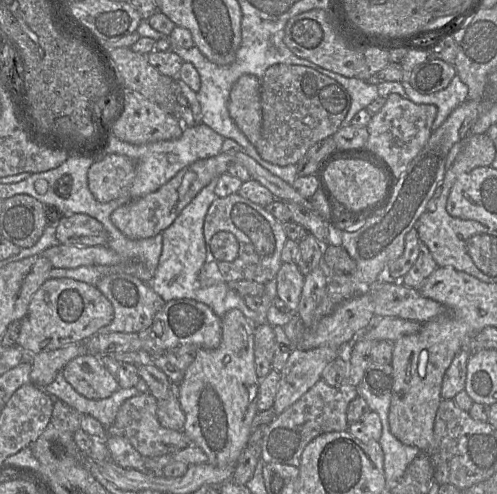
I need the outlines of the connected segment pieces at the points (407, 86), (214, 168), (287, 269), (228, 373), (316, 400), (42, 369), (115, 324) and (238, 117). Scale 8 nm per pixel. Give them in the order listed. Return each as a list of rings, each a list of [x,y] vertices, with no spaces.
[[[456,74],[448,87],[432,93],[421,94],[407,80],[401,81],[407,98],[416,104],[433,104],[437,107],[437,115],[432,124],[432,132],[436,131],[452,111],[468,100],[468,87]]]
[[[244,151],[236,153],[221,152],[218,155],[206,159],[200,159],[181,169],[171,180],[159,189],[138,199],[118,207],[111,214],[111,221],[115,227],[129,239],[143,239],[154,237],[167,229],[179,216],[182,210],[195,198],[195,196],[208,185],[212,179],[226,173],[229,166],[241,165],[249,172],[251,179],[272,192],[275,199],[283,202],[294,202],[307,209],[313,209],[309,199],[304,198],[296,189],[263,168],[255,159]]]
[[[283,263],[275,279],[279,299],[285,304],[288,312],[296,313],[305,276],[301,273],[296,263]]]
[[[238,309],[222,318],[222,341],[217,349],[199,349],[179,387],[185,413],[183,428],[193,445],[201,448],[208,462],[217,467],[236,465],[249,444],[257,408],[261,379],[255,367],[255,327]]]
[[[320,379],[297,402],[264,427],[261,439],[264,463],[299,467],[302,453],[313,439],[324,433],[348,430],[348,406],[357,396],[358,392],[354,386],[347,383],[340,386],[330,386],[323,379]]]
[[[72,343],[34,355],[30,371],[31,382],[45,388],[54,381],[57,373],[62,371],[69,361],[83,354],[87,354],[84,343]]]
[[[122,270],[105,273],[96,283],[96,287],[107,297],[114,309],[112,321],[102,331],[123,333],[147,331],[152,326],[156,314],[166,304],[149,284]]]
[[[244,74],[232,86],[228,101],[231,118],[255,147],[262,124],[260,86],[259,78]]]

